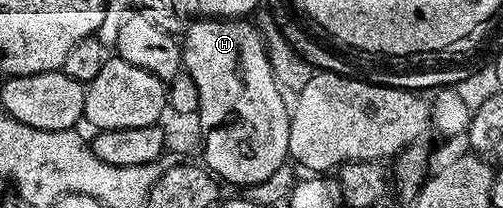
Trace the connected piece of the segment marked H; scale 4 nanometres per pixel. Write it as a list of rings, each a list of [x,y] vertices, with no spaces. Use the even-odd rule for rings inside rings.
[[[198,18],[188,25],[189,33],[181,44],[181,58],[184,71],[188,72],[191,78],[195,78],[195,86],[199,86],[199,106],[197,107],[198,118],[201,120],[201,134],[203,137],[203,153],[205,152],[204,167],[208,168],[218,181],[229,184],[261,184],[269,180],[281,167],[285,160],[290,159],[289,155],[289,117],[291,115],[290,105],[285,105],[283,89],[277,83],[276,76],[272,72],[271,62],[265,49],[265,39],[258,31],[257,26],[245,18],[235,20],[215,20],[212,18]]]

